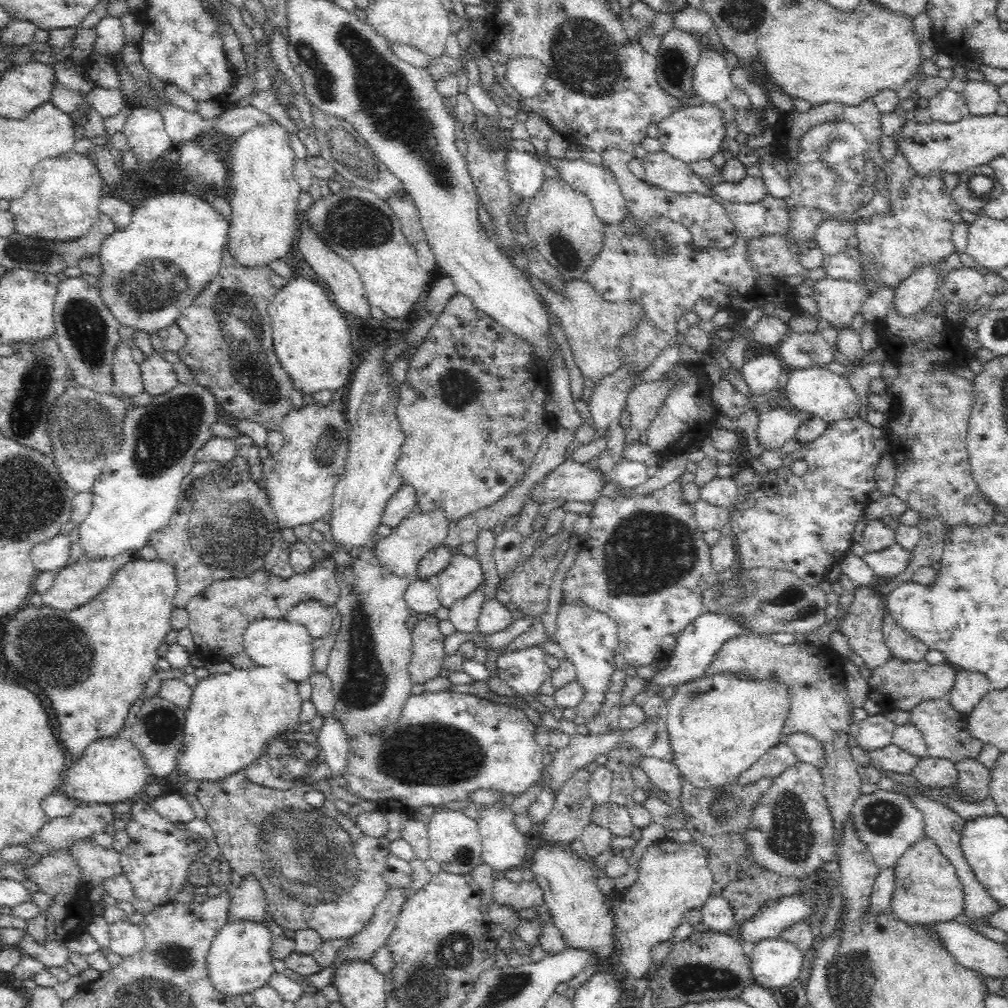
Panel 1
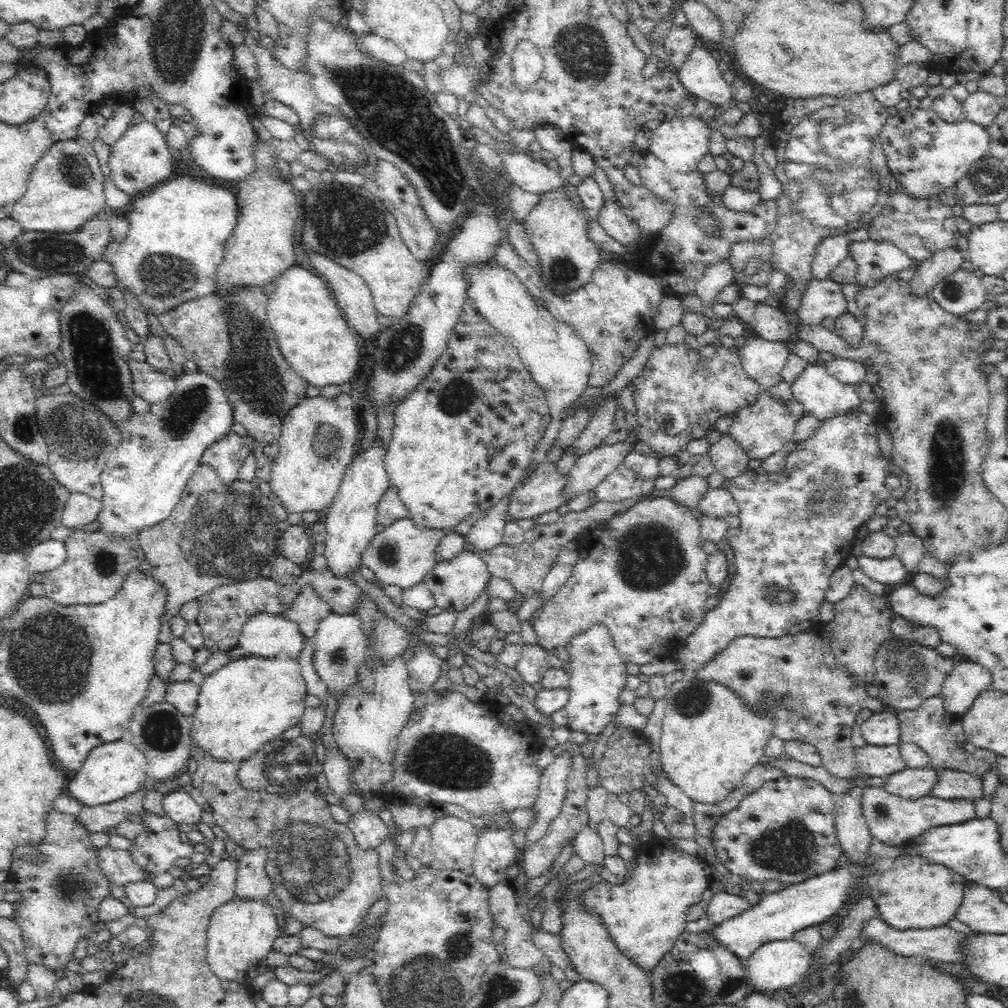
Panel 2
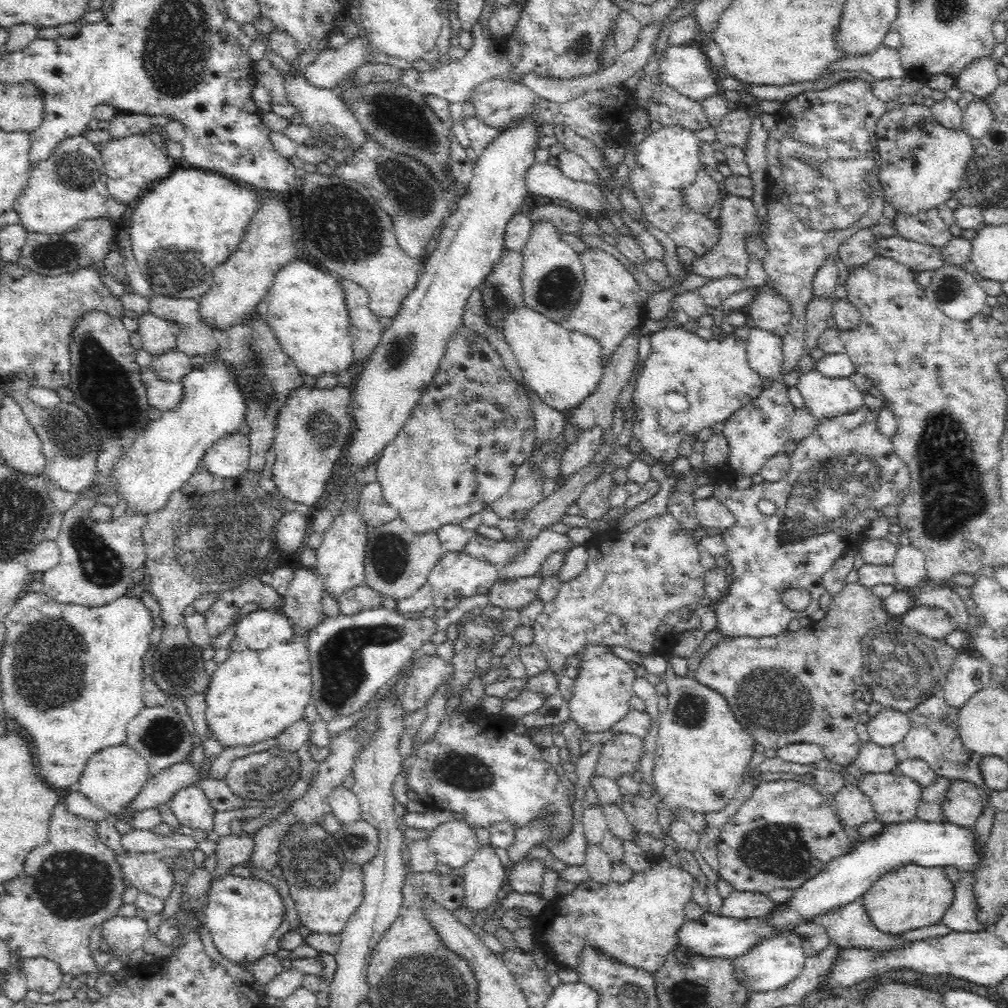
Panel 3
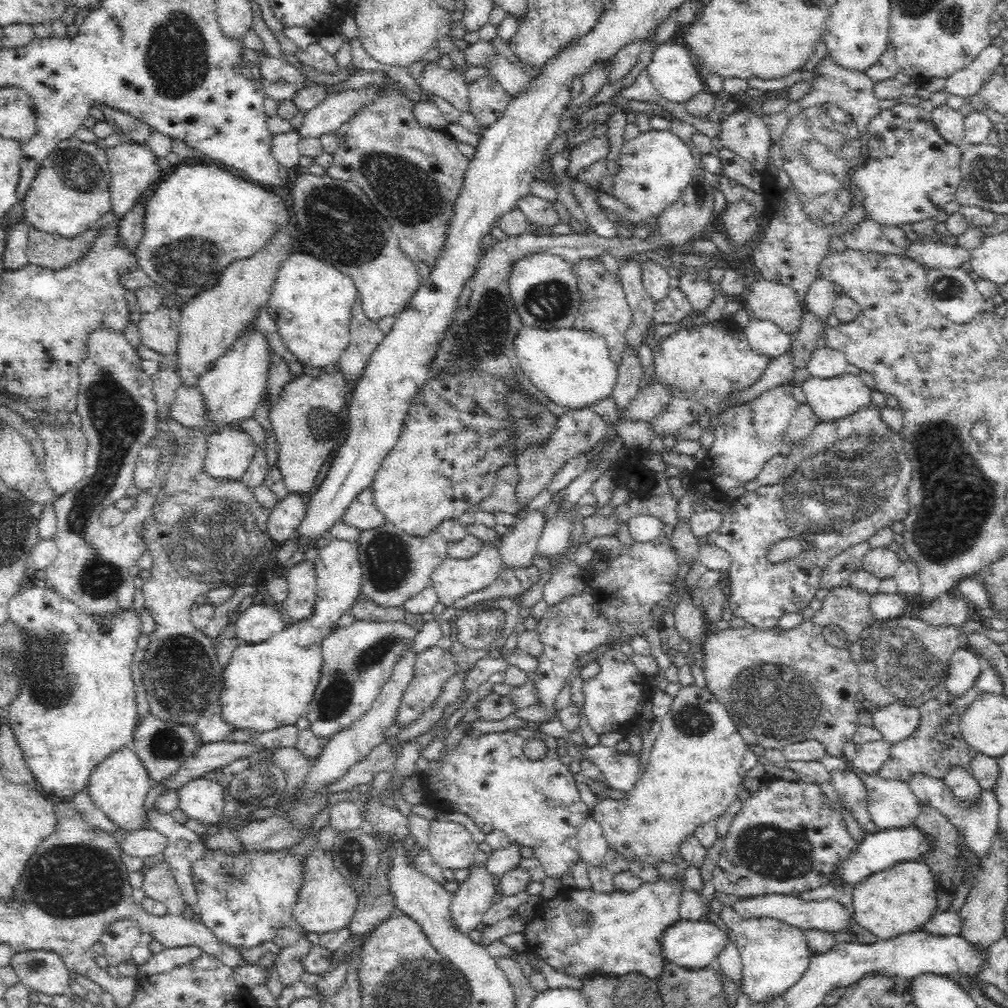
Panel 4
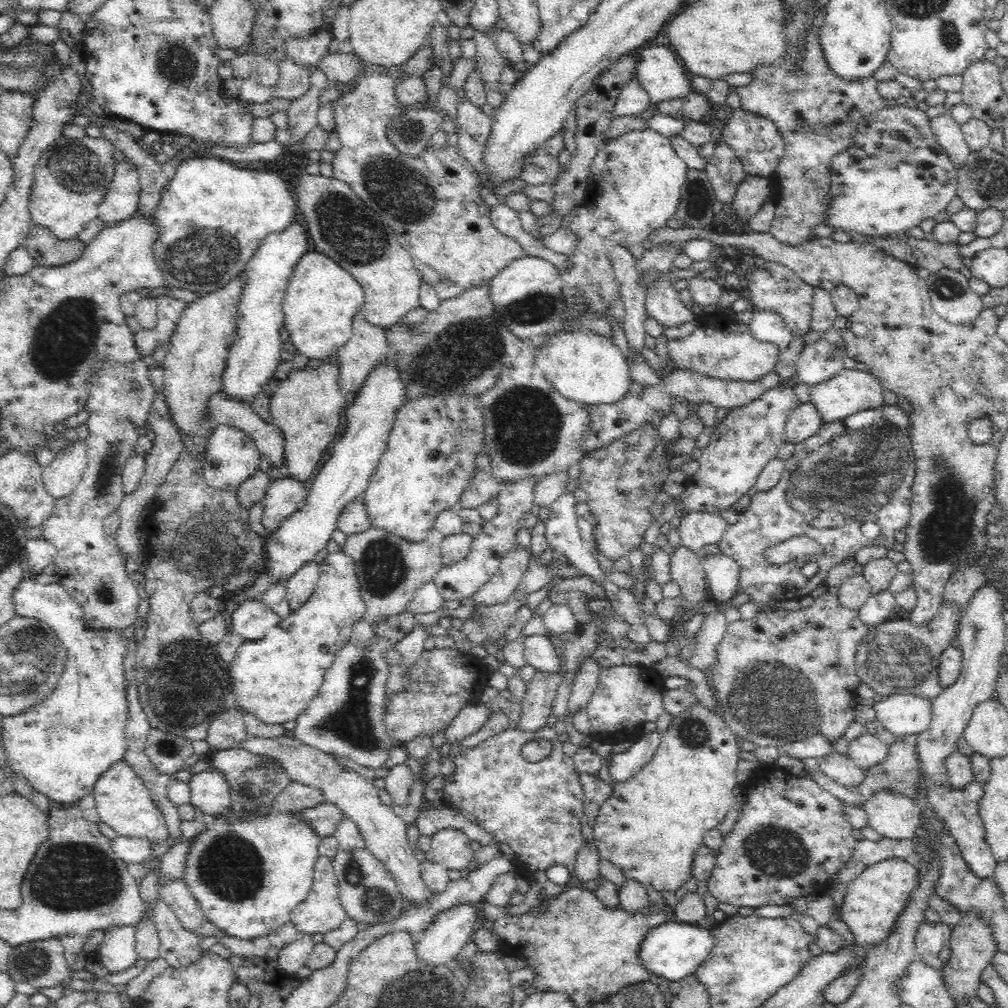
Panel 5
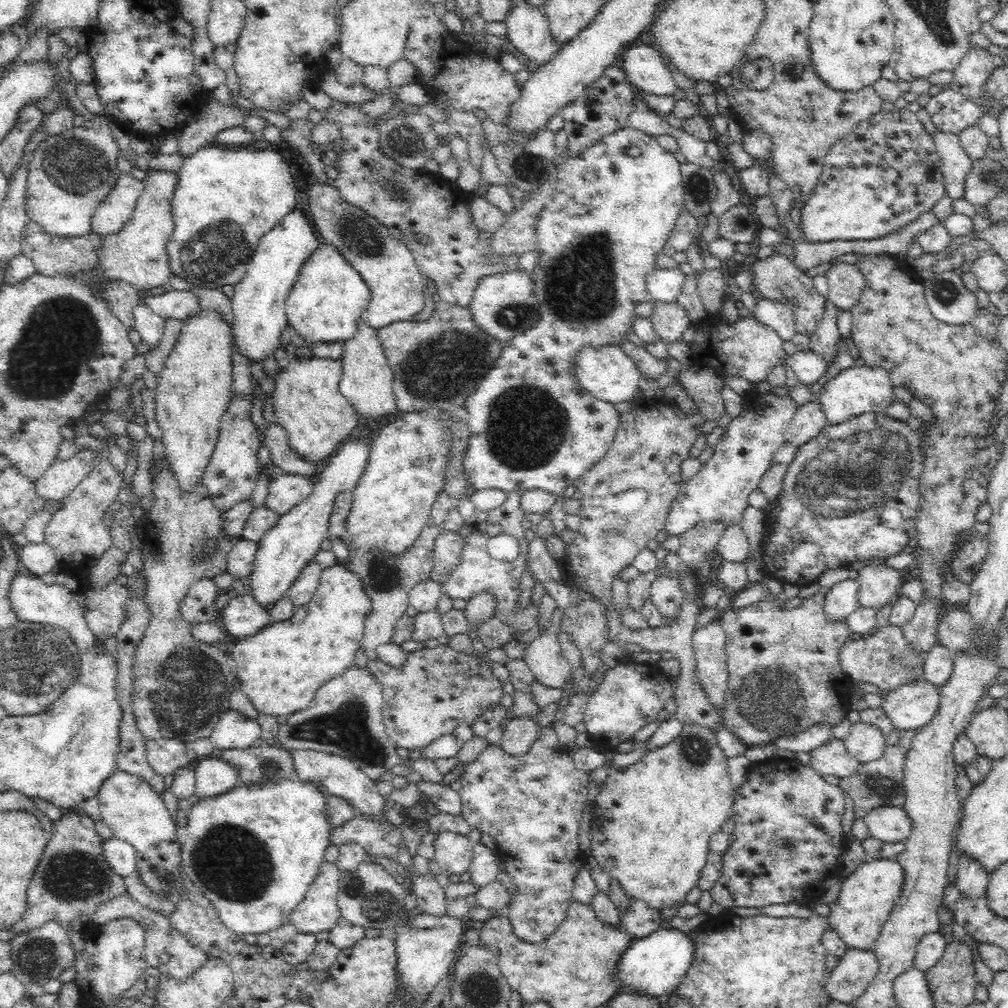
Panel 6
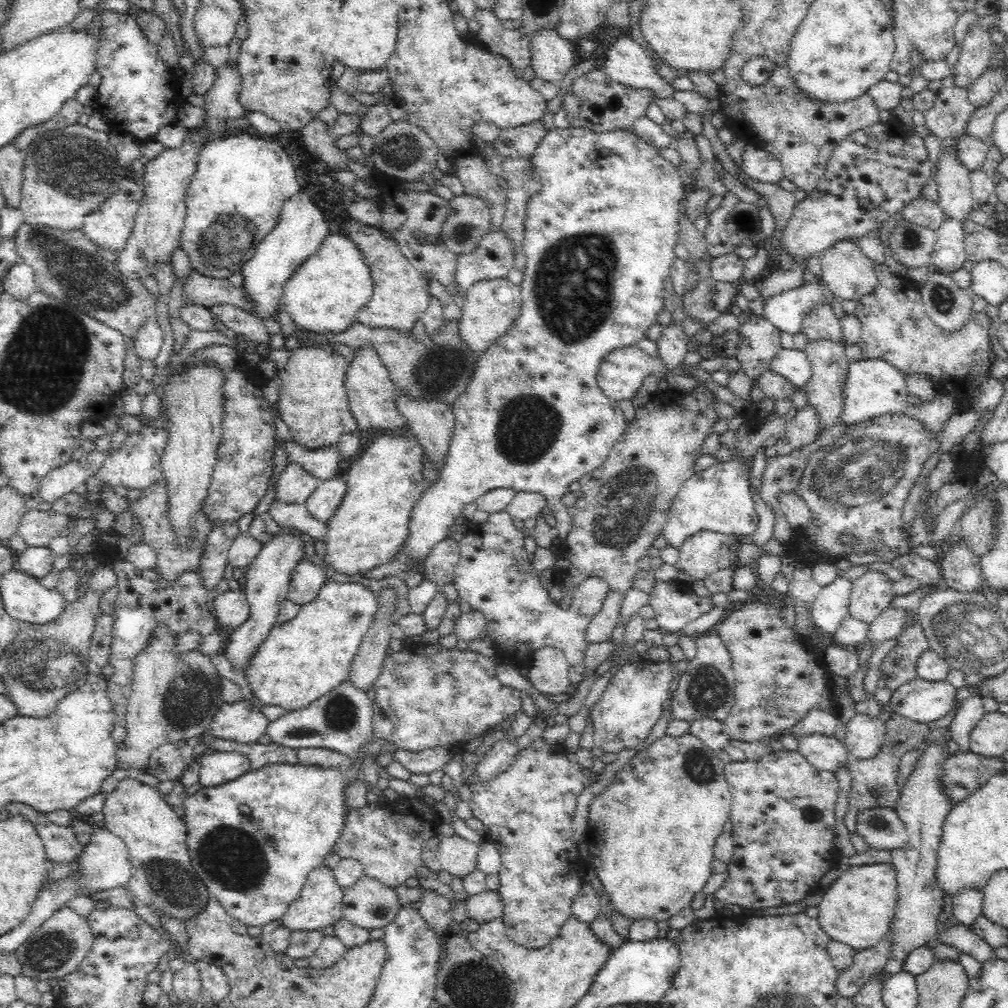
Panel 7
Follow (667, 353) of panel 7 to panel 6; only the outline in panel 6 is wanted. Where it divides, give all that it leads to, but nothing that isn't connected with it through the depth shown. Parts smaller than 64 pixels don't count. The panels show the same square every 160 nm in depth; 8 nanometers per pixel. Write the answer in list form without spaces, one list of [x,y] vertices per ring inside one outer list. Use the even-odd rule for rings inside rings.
[[[657,300],[652,306],[649,319],[657,333],[657,338],[666,344],[681,341],[683,333],[693,325],[688,319],[688,312],[684,310],[684,306],[680,306],[676,301],[666,303]]]

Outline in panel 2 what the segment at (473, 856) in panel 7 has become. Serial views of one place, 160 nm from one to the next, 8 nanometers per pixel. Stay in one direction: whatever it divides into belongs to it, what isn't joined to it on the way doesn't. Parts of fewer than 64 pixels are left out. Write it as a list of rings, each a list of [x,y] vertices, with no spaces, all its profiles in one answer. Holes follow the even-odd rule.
[[[444,816],[437,818],[430,826],[433,858],[442,863],[442,868],[458,870],[472,867],[472,860],[477,845],[478,829],[469,820]]]

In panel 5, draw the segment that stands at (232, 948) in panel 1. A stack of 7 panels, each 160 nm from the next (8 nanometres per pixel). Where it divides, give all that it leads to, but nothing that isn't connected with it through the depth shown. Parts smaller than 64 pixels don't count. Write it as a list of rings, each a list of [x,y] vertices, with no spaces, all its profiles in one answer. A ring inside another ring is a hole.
[[[272,812],[268,816],[252,816],[248,822],[243,820],[225,820],[223,816],[206,819],[205,828],[198,835],[194,836],[194,842],[190,846],[190,852],[186,854],[186,862],[184,869],[184,882],[188,885],[192,896],[198,901],[199,907],[202,909],[203,915],[208,922],[211,922],[218,930],[224,932],[227,936],[240,938],[240,940],[252,940],[258,936],[268,936],[270,932],[274,932],[277,928],[291,922],[291,912],[306,898],[308,892],[313,885],[313,872],[316,859],[318,858],[318,838],[313,830],[310,830],[305,824],[301,824],[299,820],[295,820],[298,814],[282,814],[281,812]]]

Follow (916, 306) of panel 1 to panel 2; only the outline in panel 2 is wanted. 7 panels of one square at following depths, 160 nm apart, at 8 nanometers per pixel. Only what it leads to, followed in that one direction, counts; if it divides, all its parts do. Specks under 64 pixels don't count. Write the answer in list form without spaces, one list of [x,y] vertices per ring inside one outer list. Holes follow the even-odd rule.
[[[956,248],[935,252],[914,268],[914,276],[907,281],[912,298],[924,298],[946,275],[958,270],[966,260],[965,253]]]

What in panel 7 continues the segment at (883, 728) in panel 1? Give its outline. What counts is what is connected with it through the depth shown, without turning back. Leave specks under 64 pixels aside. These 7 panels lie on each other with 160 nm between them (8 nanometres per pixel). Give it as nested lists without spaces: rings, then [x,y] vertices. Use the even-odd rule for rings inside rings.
[[[916,680],[891,691],[892,712],[918,723],[934,722],[944,717],[954,706],[956,689],[948,682]]]

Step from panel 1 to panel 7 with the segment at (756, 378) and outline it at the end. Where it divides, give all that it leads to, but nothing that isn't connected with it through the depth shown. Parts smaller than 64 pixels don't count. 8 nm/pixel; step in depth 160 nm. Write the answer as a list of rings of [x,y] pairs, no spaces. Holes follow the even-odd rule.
[[[804,282],[800,287],[765,298],[762,305],[763,317],[780,333],[796,335],[814,304],[828,304],[832,298],[837,300],[823,282],[821,285]]]

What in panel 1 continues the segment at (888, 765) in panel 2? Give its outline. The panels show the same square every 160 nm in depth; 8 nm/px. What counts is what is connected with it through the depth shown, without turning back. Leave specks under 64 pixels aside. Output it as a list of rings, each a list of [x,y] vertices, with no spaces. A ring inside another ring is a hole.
[[[890,743],[886,748],[868,752],[868,756],[870,756],[870,766],[896,772],[896,774],[911,774],[913,768],[922,759],[894,743]]]

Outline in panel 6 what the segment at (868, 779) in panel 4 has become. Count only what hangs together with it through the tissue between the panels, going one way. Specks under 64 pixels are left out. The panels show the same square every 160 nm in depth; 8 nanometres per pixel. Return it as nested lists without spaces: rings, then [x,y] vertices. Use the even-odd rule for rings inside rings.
[[[893,805],[872,808],[863,820],[869,830],[868,836],[883,843],[906,841],[913,828],[909,813],[903,807],[896,808]]]

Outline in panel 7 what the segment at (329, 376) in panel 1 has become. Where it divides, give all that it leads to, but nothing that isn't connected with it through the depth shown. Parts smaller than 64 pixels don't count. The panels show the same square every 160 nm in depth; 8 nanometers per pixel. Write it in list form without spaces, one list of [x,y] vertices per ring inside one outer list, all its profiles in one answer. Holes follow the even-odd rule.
[[[332,233],[286,282],[281,301],[300,330],[324,337],[349,330],[372,295],[370,271],[358,250],[347,238]]]

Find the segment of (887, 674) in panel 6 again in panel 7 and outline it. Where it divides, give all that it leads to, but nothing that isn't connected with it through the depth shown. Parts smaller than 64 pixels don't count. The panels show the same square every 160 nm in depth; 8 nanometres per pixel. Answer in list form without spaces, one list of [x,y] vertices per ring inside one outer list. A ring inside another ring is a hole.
[[[840,644],[826,646],[821,654],[825,664],[836,679],[848,679],[860,668],[856,646],[845,647]]]

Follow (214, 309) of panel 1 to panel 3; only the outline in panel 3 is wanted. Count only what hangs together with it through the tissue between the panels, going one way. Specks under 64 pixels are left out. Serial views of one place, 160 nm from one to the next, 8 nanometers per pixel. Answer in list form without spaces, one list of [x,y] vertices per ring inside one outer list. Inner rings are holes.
[[[154,295],[149,301],[152,314],[178,327],[175,334],[178,350],[189,357],[206,356],[210,358],[209,362],[221,362],[227,366],[245,404],[243,420],[250,427],[247,437],[251,451],[247,470],[258,474],[264,466],[266,453],[273,448],[282,406],[286,406],[290,394],[304,387],[300,369],[290,360],[270,329],[263,308],[252,311],[244,320],[234,322],[228,328],[219,328],[202,317],[198,299]]]

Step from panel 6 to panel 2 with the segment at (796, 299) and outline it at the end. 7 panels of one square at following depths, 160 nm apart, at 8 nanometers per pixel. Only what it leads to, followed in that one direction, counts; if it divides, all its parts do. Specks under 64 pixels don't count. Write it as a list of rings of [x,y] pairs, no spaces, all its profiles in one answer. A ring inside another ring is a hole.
[[[758,302],[753,314],[754,332],[768,342],[789,342],[790,328],[779,302]]]

